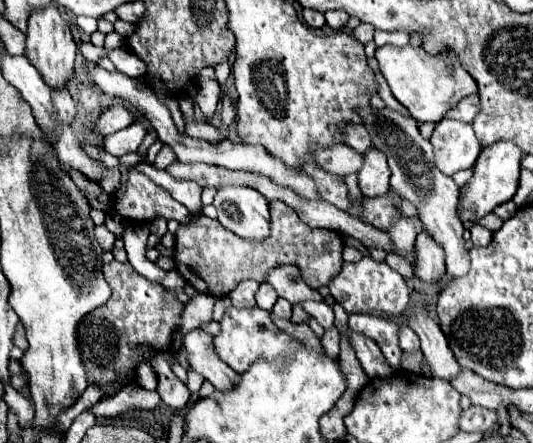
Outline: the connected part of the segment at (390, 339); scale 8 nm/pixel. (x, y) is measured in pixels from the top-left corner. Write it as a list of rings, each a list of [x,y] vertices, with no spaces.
[[[351,314],[347,320],[349,328],[353,332],[359,332],[363,336],[369,336],[377,342],[381,352],[385,354],[387,362],[393,368],[399,368],[401,360],[401,348],[399,348],[399,324],[393,320],[383,320],[383,316],[363,316],[363,314]]]

